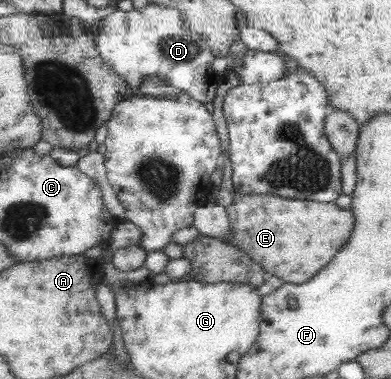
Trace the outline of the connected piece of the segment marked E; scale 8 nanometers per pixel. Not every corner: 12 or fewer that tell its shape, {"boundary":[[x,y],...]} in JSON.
{"boundary":[[235,191],[228,243],[285,283],[350,242],[336,202]]}

